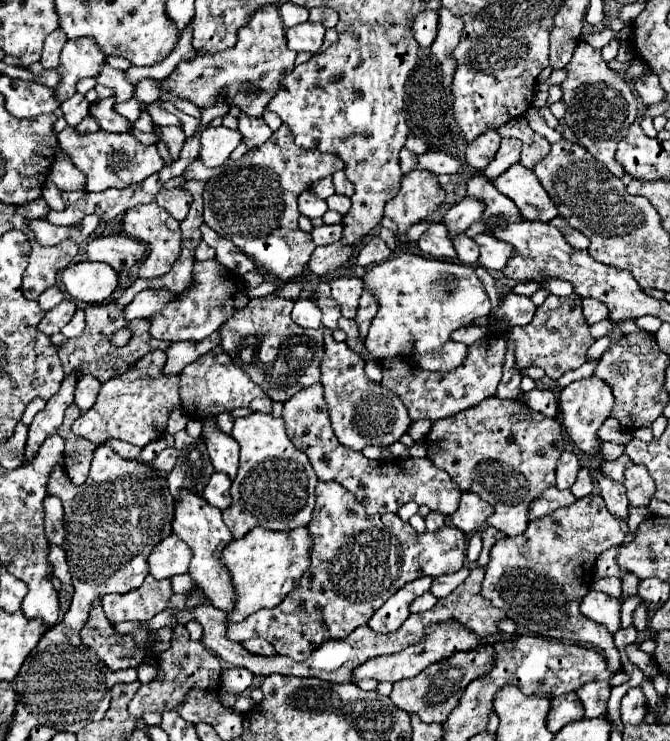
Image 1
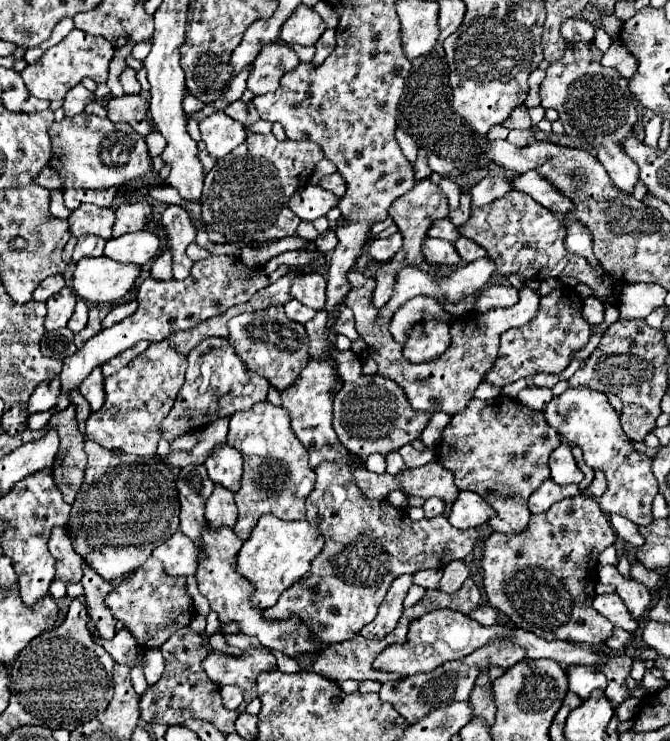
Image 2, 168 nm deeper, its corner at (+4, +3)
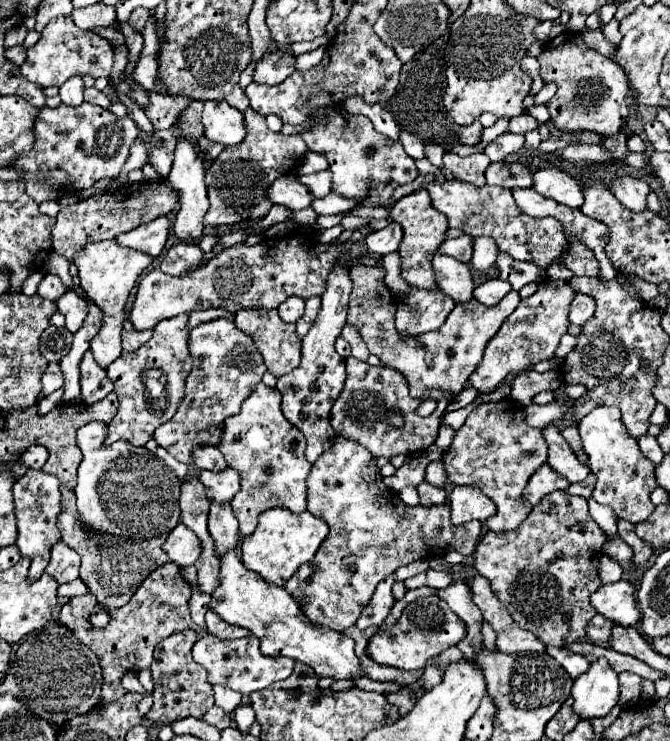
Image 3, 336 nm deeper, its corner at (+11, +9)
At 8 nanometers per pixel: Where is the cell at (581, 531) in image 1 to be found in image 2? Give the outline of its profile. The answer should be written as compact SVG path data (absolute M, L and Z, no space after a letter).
M579 493L575 497L567 497L559 503L553 503L549 511L541 515L531 515L531 523L527 531L521 533L491 533L485 541L481 569L483 583L489 603L503 615L507 615L517 627L531 631L543 639L563 639L585 645L601 645L611 635L613 625L593 609L593 585L595 585L595 569L599 553L615 545L617 535L611 529L607 515L601 511L599 503Z

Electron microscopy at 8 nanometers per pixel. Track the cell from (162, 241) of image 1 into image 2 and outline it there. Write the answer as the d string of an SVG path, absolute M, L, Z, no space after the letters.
M169 249L163 251L163 253L155 259L153 269L151 269L151 277L155 277L155 279L165 279L165 281L173 277L173 275L171 275L171 253L169 253Z

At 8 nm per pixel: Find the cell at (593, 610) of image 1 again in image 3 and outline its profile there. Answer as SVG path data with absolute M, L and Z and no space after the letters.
M628 581L602 585L596 593L592 593L590 601L600 615L616 621L618 625L634 627L640 621L640 611L634 601L634 587Z

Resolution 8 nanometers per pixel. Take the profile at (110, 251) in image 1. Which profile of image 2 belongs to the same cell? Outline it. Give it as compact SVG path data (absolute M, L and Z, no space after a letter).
M137 231L107 241L105 255L119 263L145 265L149 259L153 259L159 253L159 249L161 249L159 235L151 231Z

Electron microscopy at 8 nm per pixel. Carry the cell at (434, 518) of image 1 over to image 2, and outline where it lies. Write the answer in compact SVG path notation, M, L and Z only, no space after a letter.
M431 497L431 499L425 501L423 509L425 509L425 517L427 519L433 519L435 515L441 515L445 511L445 501L443 499L437 499L437 497Z

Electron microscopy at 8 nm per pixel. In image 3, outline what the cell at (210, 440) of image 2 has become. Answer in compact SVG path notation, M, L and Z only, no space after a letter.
M200 445L200 447L192 449L192 461L198 469L220 471L220 469L226 467L226 461L224 461L222 453L214 445Z

